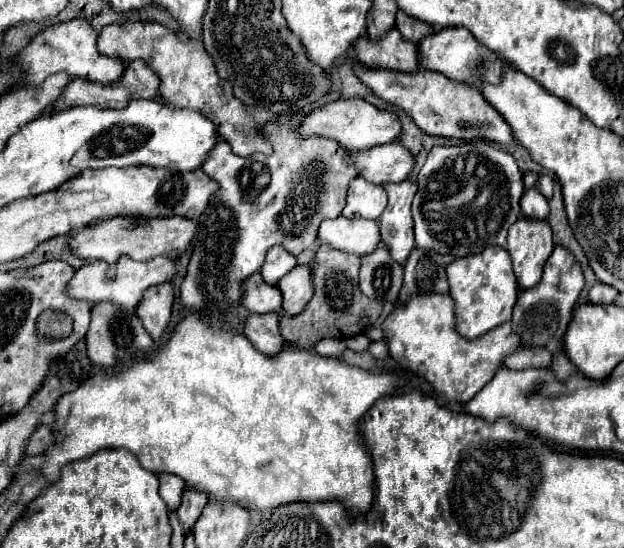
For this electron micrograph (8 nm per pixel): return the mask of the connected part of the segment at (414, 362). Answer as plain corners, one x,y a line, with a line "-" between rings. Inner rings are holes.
412,294
408,304
394,308
394,312
384,320
382,330
390,356
404,370
430,382
446,402
466,404
488,380
494,378
496,370
502,366
502,358
524,344
512,330
510,322
504,322
476,340
462,338
454,330
454,320
450,318
452,302
454,300
448,294

